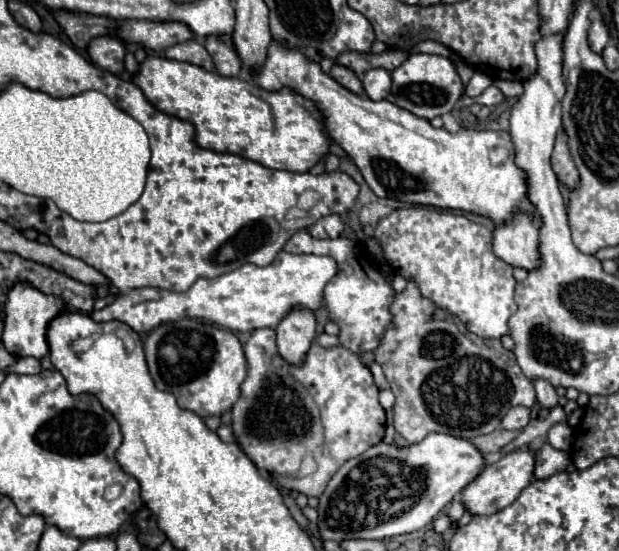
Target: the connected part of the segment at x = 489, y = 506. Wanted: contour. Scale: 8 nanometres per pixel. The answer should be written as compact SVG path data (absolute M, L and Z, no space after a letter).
M532 448L516 450L516 452L502 456L496 464L482 470L482 474L470 486L466 486L466 490L462 494L466 510L470 510L472 514L494 514L506 506L510 506L520 496L520 492L532 482L534 466L536 466L536 450L532 450Z

